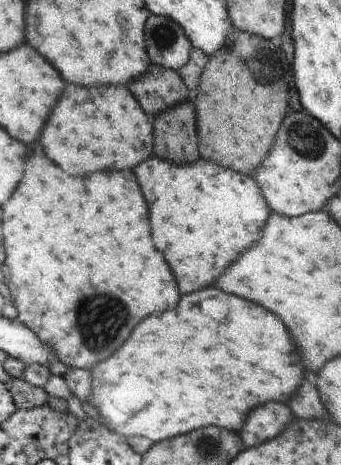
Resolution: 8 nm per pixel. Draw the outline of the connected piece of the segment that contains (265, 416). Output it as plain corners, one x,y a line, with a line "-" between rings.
288,402
266,403
250,413
244,429
240,431
240,437
244,439
246,447
256,447
258,443
276,437
290,423
292,417
294,416

